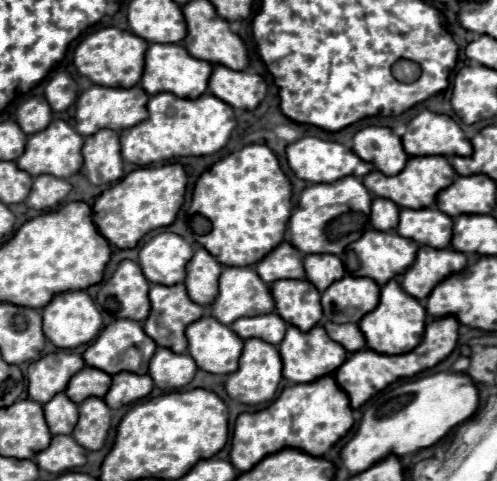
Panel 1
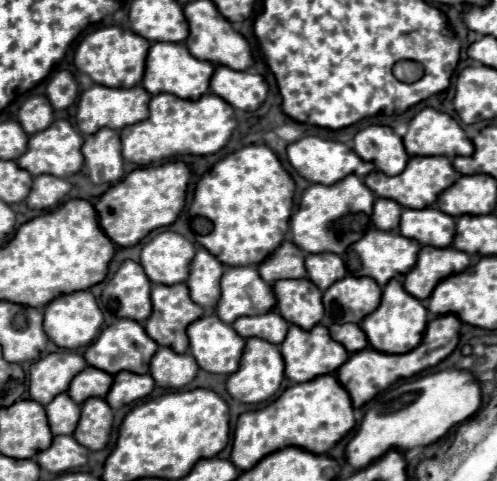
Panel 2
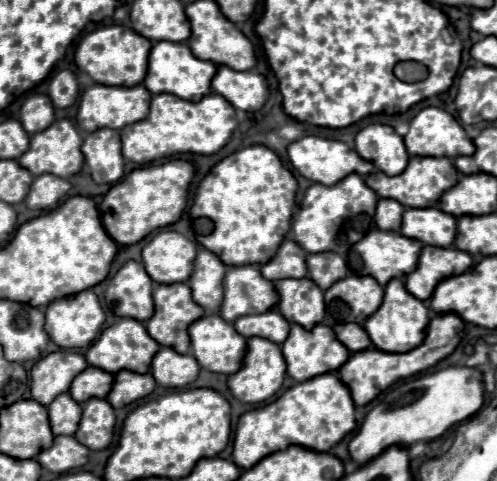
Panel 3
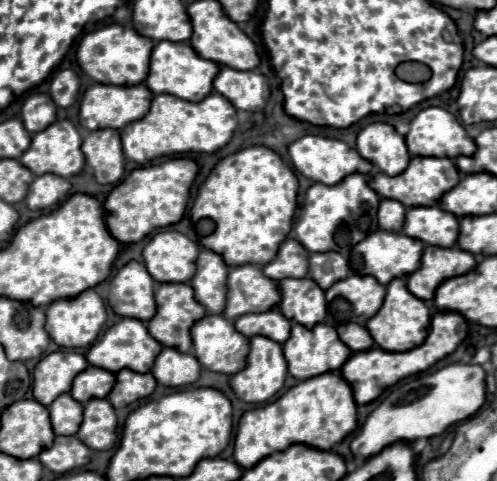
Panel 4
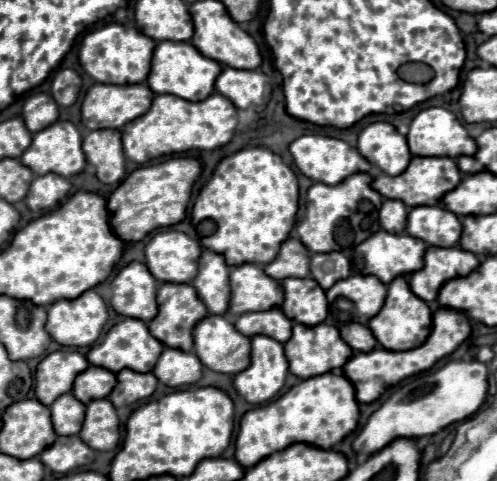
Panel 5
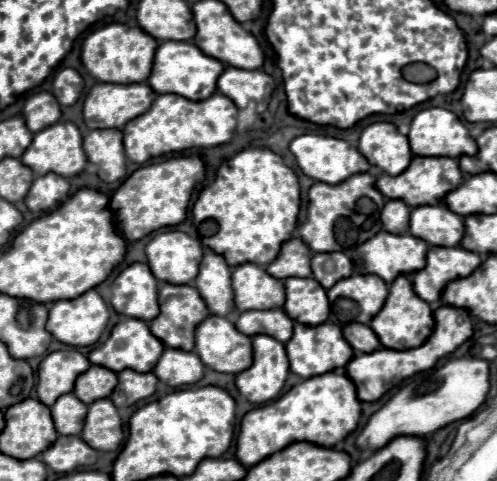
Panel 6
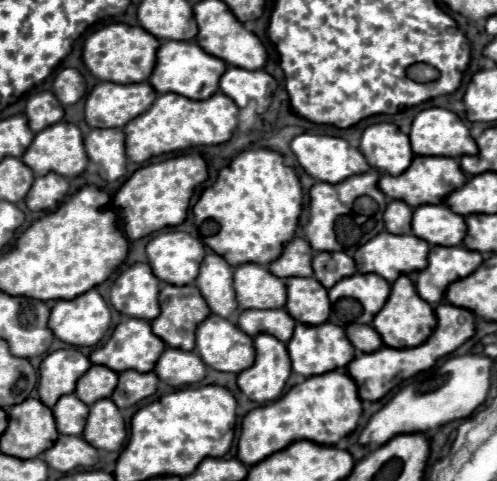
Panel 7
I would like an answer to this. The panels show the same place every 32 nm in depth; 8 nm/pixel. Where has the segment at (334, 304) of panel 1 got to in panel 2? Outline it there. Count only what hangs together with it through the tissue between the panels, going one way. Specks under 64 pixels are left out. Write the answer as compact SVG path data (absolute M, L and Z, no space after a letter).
M346 276L334 282L324 292L326 316L334 322L354 322L360 324L368 314L372 314L382 300L382 288L372 278Z

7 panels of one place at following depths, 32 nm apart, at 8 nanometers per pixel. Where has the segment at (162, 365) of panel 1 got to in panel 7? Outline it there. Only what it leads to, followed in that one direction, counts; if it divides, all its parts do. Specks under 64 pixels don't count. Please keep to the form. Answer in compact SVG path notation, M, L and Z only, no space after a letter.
M166 348L158 358L154 372L164 380L168 386L184 386L196 384L206 376L206 364L198 356L198 352L184 352L178 348Z

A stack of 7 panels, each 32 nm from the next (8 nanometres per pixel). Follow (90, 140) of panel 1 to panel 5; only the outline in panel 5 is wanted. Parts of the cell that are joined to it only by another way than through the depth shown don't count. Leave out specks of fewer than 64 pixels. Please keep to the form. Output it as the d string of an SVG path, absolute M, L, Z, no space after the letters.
M92 130L84 138L82 148L88 162L96 166L96 176L100 182L114 184L124 178L126 158L120 130Z

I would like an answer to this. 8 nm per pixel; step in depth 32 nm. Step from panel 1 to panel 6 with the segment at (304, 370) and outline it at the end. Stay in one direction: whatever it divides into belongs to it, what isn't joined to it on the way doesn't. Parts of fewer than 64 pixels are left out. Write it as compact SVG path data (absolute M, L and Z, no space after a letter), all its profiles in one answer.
M326 322L318 326L294 324L294 336L286 342L286 352L290 358L290 370L302 378L312 378L336 368L344 368L354 356L354 348L346 342L342 328Z

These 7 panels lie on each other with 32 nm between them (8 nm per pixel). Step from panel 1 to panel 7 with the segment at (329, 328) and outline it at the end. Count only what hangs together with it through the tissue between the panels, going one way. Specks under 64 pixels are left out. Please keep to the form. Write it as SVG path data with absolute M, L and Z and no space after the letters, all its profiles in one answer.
M350 324L346 332L348 340L352 340L352 346L360 352L376 352L382 346L380 334L368 324Z

